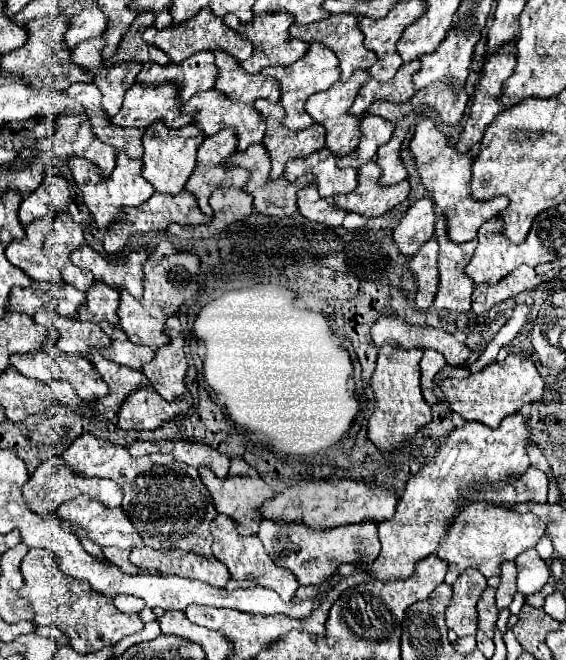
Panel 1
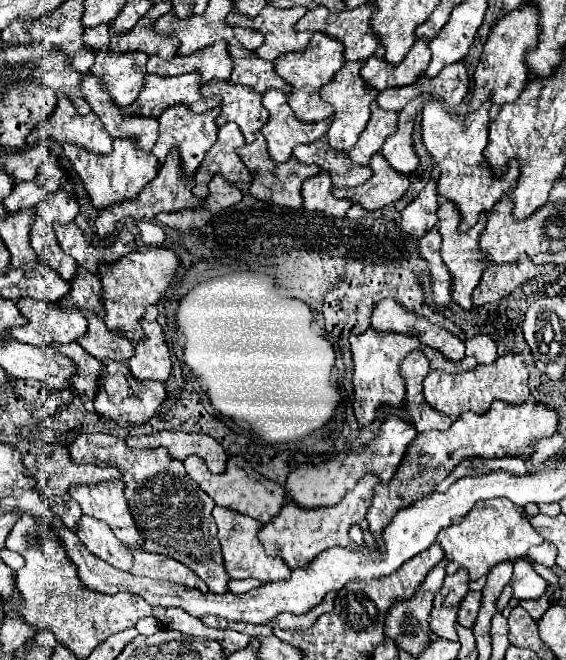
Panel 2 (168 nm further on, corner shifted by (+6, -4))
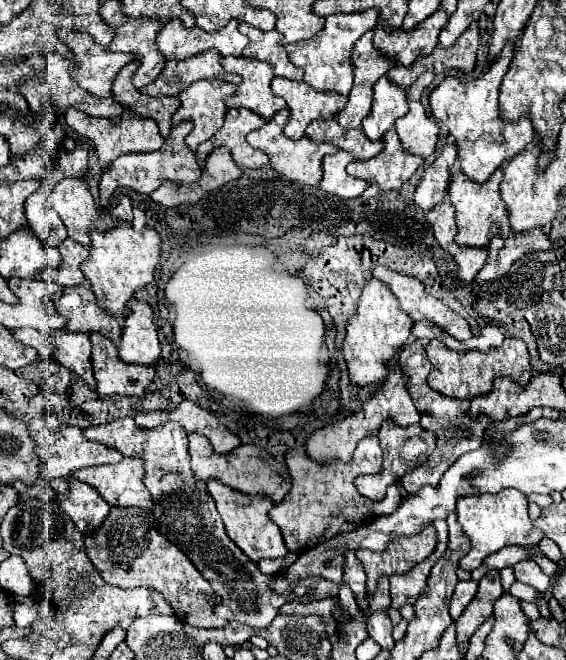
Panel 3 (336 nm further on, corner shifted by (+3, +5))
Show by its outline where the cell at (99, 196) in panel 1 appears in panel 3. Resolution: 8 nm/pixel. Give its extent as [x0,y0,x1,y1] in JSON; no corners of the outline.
[65,108,163,166]

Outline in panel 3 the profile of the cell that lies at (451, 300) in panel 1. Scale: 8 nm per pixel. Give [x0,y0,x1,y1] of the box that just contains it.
[449,170,511,248]

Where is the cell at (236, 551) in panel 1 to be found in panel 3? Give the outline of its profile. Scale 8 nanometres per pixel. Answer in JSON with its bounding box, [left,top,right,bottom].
[207,480,287,562]

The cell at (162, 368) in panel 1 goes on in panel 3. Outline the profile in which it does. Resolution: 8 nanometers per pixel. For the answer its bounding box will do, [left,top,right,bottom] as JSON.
[117,298,161,364]

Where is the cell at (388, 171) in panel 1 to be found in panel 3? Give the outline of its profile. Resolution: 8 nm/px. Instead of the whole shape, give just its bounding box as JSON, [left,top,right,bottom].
[395,72,439,158]

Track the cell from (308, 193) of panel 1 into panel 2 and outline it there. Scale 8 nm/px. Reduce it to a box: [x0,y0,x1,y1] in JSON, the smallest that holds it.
[302,173,352,217]

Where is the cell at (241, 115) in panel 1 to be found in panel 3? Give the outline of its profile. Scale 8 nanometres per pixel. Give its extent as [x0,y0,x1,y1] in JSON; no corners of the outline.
[221,56,287,120]

